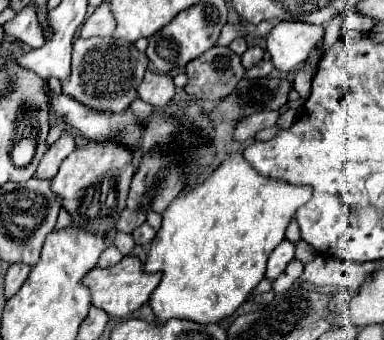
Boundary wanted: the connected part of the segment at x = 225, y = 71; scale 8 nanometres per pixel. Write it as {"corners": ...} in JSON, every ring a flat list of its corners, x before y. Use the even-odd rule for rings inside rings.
{"corners":[[213,47,185,69,189,83,185,91,195,99,223,99,241,79,241,59,229,47]]}

